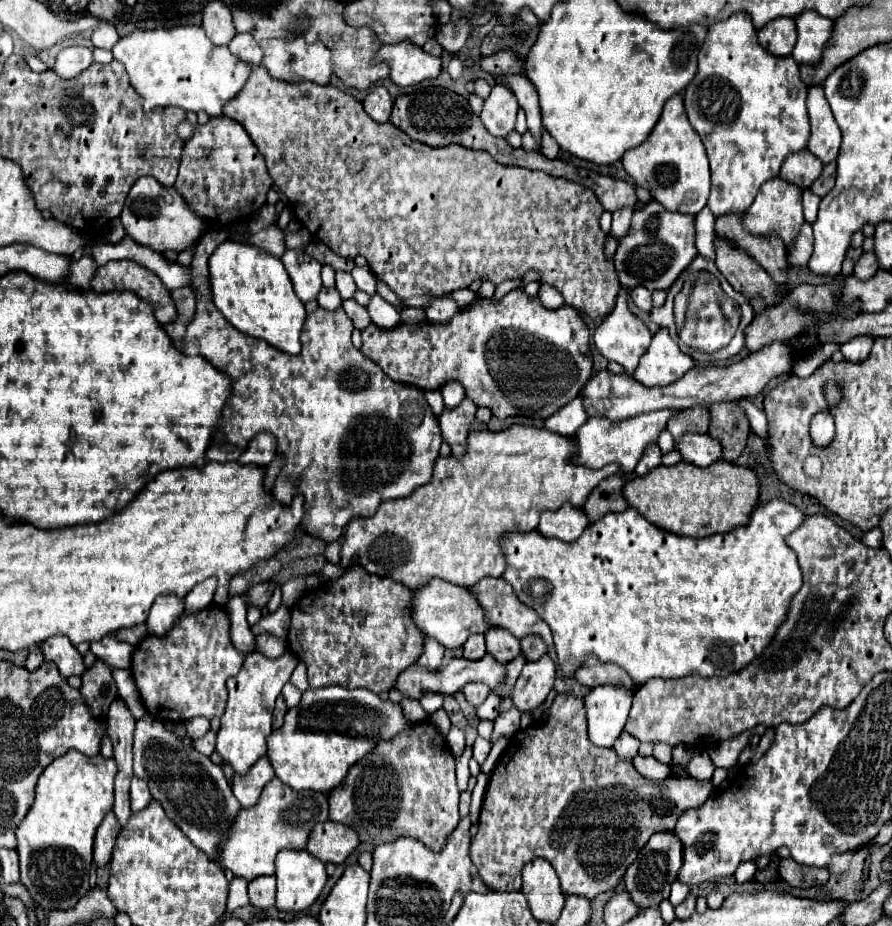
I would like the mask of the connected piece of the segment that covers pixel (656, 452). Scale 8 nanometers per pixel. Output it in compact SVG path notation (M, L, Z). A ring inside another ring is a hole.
M652 444L650 448L648 448L648 452L644 452L644 456L640 458L640 462L638 462L638 466L636 466L636 474L638 476L646 476L650 470L654 470L654 468L658 468L662 464L662 452L660 452L660 448L658 448L658 444Z

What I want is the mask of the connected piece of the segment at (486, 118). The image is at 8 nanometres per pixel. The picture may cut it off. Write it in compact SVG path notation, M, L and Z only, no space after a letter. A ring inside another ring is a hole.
M496 84L490 96L484 100L480 120L484 122L486 130L492 136L506 138L510 132L514 132L516 112L518 112L516 96L504 84Z

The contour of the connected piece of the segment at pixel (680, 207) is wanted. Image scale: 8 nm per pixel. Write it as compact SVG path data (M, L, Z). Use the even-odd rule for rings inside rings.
M676 94L672 96L662 110L662 116L646 142L628 150L622 156L624 170L632 176L634 184L646 188L652 198L664 204L668 210L698 214L708 200L710 180L708 180L708 158L704 152L704 144L700 144L700 136L692 132L692 124L688 124L688 116L684 112L684 102Z

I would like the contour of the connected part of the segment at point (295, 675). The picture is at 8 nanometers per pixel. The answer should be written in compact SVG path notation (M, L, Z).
M298 662L296 670L292 672L292 678L290 678L290 682L292 682L294 686L298 686L302 692L308 688L308 680L306 680L306 666L304 666L302 662Z

